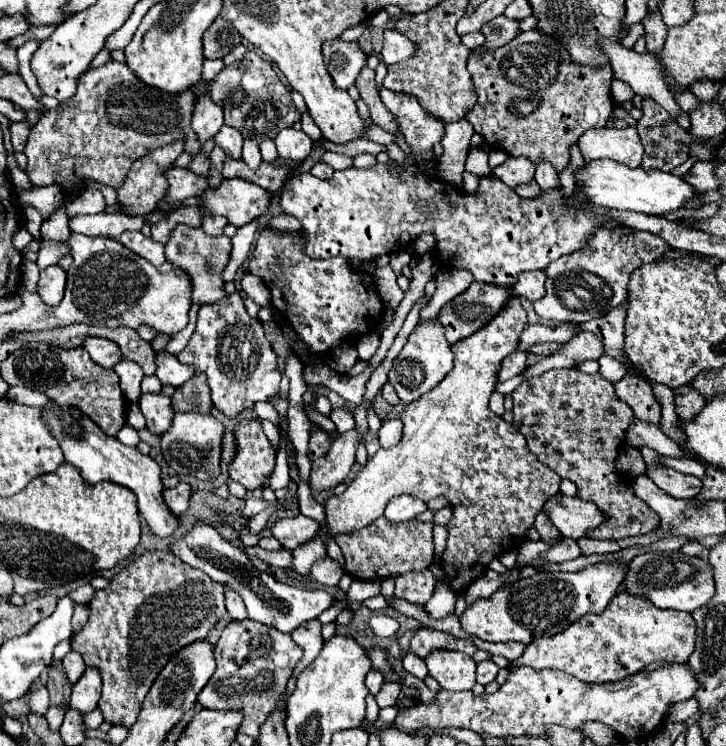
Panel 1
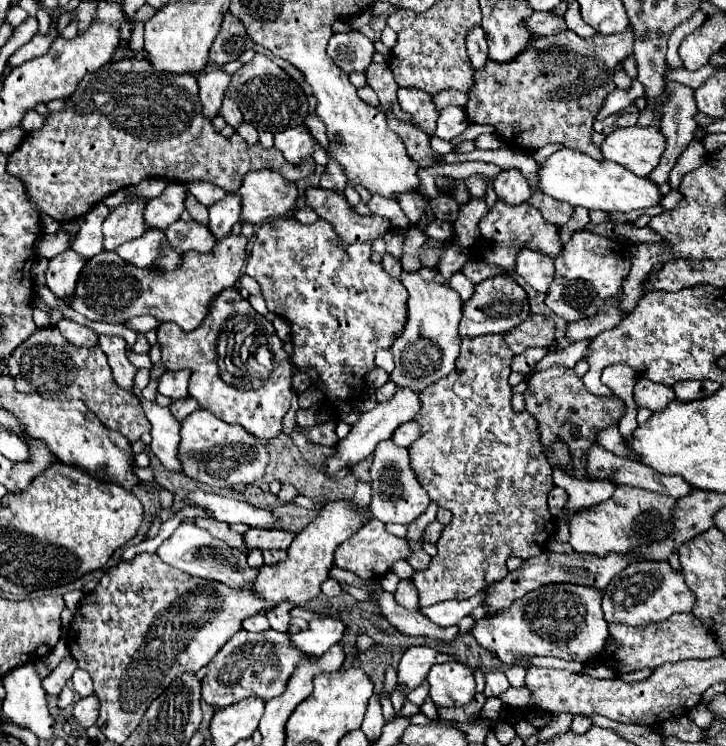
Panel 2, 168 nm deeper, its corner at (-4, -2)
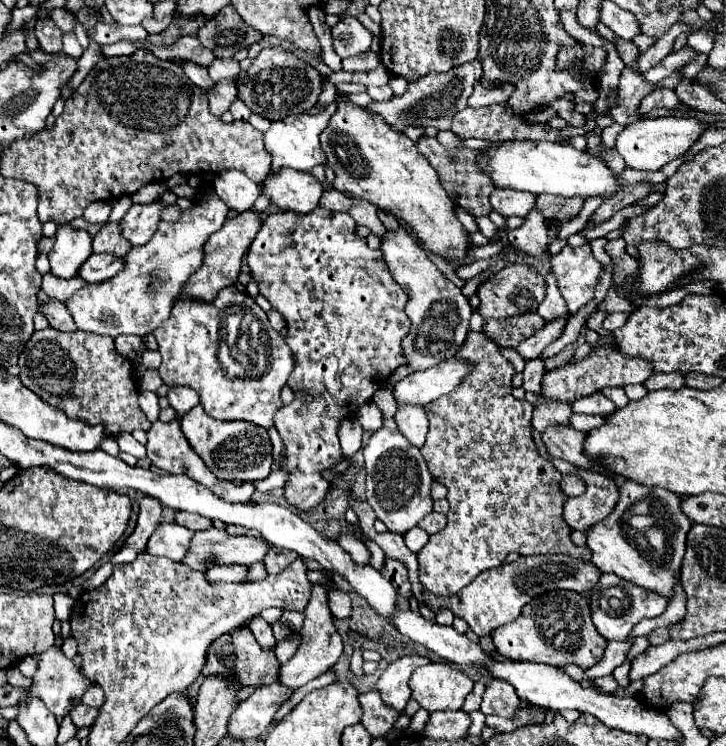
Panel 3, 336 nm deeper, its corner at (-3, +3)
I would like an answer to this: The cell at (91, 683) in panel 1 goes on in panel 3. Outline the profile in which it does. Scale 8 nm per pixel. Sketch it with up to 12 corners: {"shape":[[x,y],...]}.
{"shape":[[79,704],[69,716],[77,728],[91,726],[97,712],[91,706]]}

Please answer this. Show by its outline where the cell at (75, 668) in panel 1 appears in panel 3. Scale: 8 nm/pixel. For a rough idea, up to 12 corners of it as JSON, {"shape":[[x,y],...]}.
{"shape":[[97,684],[83,692],[81,702],[87,706],[103,704],[103,690]]}

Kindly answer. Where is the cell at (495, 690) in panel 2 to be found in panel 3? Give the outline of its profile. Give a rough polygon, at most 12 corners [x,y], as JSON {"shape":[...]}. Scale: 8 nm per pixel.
{"shape":[[489,680],[483,714],[511,718],[519,696],[507,682]]}

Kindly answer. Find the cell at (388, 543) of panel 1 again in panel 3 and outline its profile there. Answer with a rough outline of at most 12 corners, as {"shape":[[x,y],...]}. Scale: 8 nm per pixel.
{"shape":[[437,512],[421,520],[427,534],[445,528],[445,516]]}

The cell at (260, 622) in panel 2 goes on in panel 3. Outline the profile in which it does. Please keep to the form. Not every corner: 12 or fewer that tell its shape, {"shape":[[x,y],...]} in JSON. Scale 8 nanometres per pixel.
{"shape":[[261,616],[249,620],[249,630],[263,648],[275,646],[271,624]]}

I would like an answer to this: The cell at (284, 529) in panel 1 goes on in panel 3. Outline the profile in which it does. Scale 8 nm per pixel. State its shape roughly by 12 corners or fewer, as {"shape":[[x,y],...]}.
{"shape":[[215,526],[195,532],[183,560],[205,570],[217,564],[255,564],[271,544],[255,536],[231,536]]}

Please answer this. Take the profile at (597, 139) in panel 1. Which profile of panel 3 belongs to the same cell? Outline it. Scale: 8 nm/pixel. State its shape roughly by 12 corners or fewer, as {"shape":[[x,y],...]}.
{"shape":[[641,118],[615,150],[627,168],[659,170],[703,134],[695,118]]}

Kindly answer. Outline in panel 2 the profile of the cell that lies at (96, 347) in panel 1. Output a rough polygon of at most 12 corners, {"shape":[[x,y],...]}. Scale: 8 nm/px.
{"shape":[[60,319],[56,327],[72,343],[80,347],[98,345],[92,329]]}

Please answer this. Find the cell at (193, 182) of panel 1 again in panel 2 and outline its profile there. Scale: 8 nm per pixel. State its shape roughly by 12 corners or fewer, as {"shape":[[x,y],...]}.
{"shape":[[168,183],[146,203],[146,227],[164,231],[184,211],[188,185]]}

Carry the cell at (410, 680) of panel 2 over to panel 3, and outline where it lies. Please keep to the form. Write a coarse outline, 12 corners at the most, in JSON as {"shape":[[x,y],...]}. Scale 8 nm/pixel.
{"shape":[[417,654],[389,664],[377,688],[387,706],[403,712],[415,668],[431,660]]}

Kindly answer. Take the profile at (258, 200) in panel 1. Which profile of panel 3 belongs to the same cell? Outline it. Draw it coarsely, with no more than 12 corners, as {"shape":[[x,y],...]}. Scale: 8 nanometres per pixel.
{"shape":[[283,168],[261,192],[281,210],[307,214],[323,186],[311,174]]}

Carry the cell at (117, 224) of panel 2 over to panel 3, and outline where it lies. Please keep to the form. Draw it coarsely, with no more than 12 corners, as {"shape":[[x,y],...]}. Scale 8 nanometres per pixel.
{"shape":[[105,222],[93,238],[93,252],[125,256],[131,242],[119,222]]}

